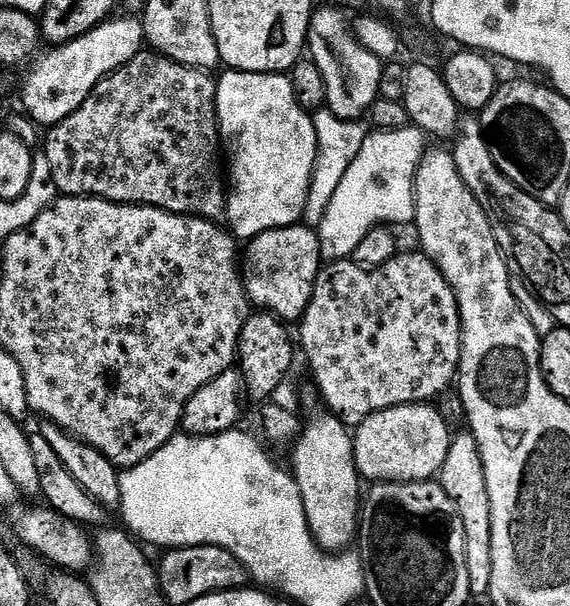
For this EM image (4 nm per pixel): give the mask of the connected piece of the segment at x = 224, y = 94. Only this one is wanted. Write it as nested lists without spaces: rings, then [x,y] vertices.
[[[233,70],[223,73],[216,83],[218,135],[225,159],[230,159],[224,220],[239,241],[249,242],[268,230],[301,221],[318,143],[314,117],[296,102],[289,75]]]

